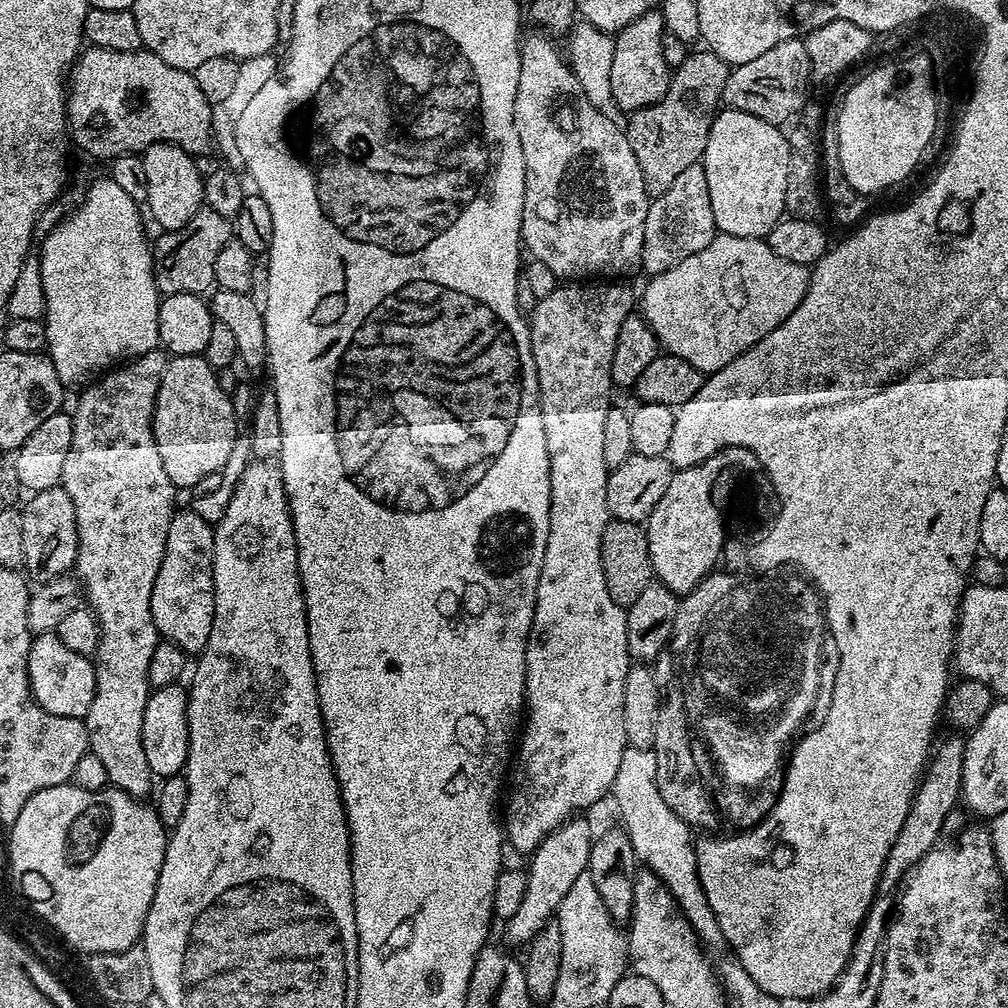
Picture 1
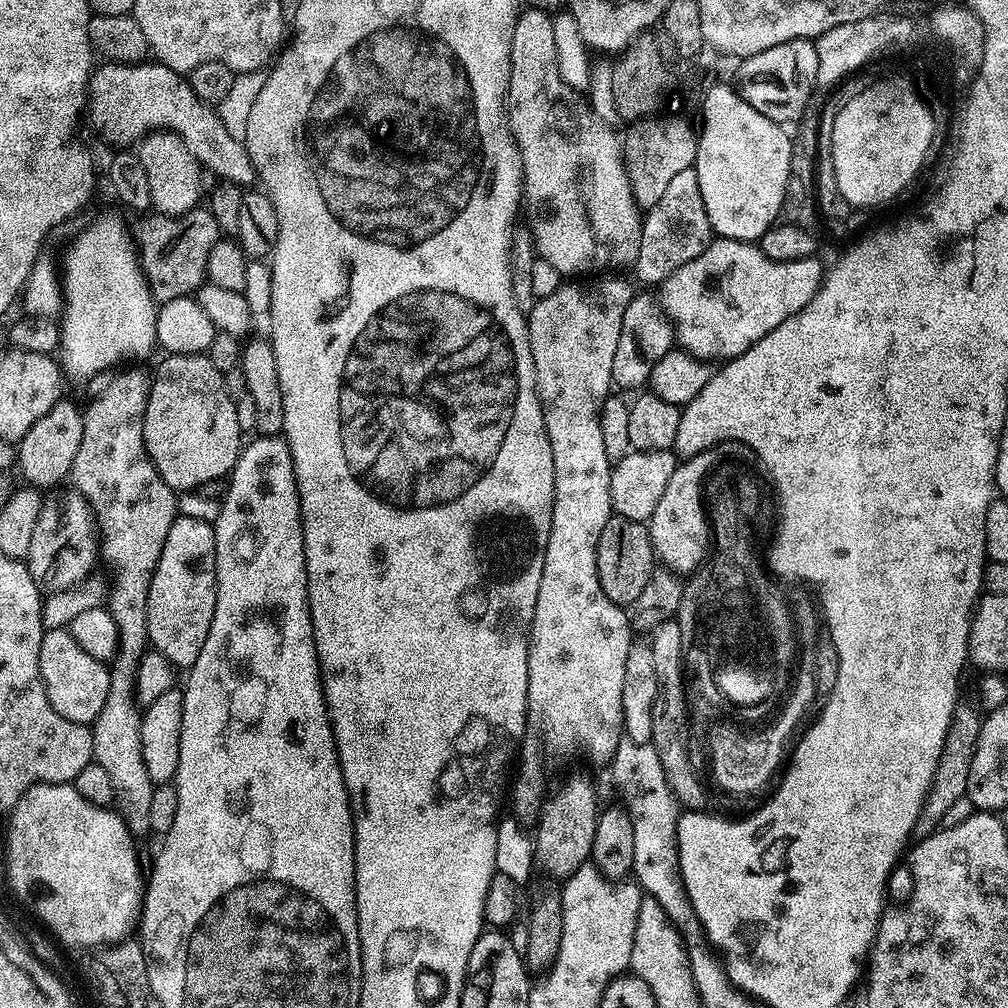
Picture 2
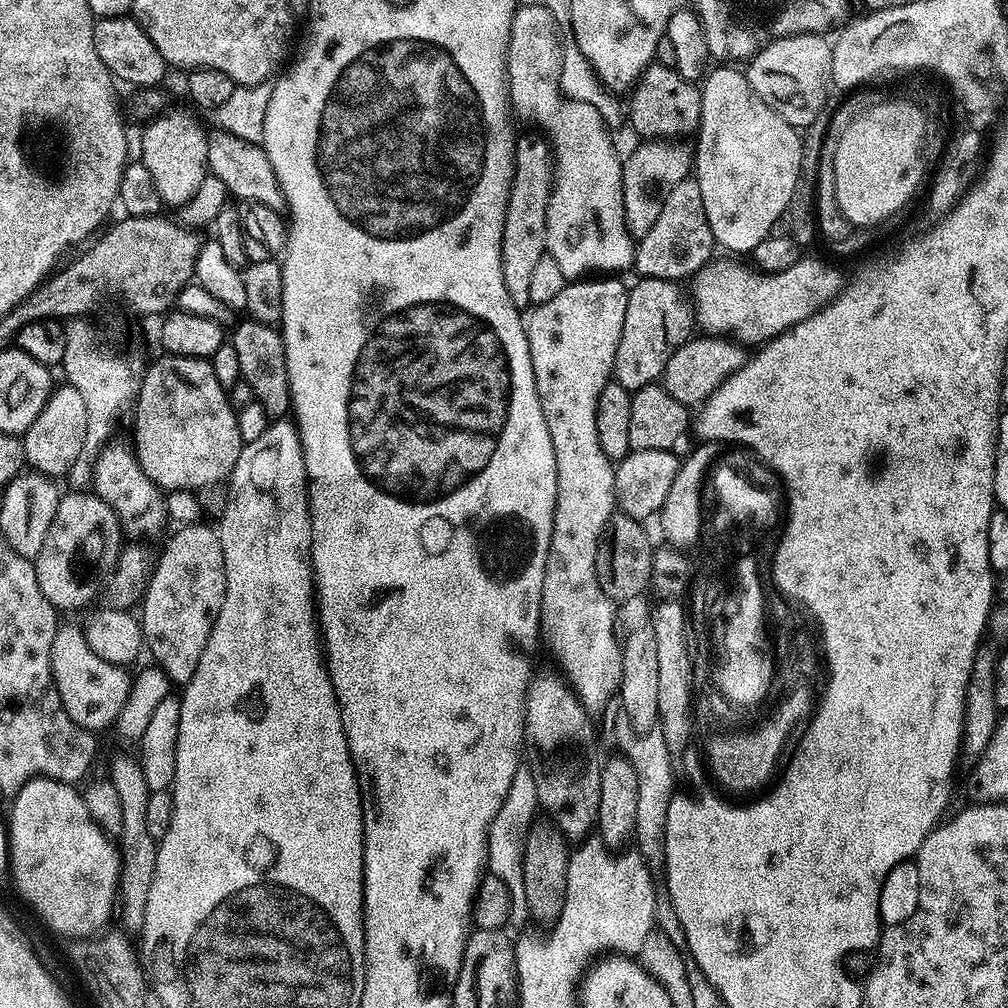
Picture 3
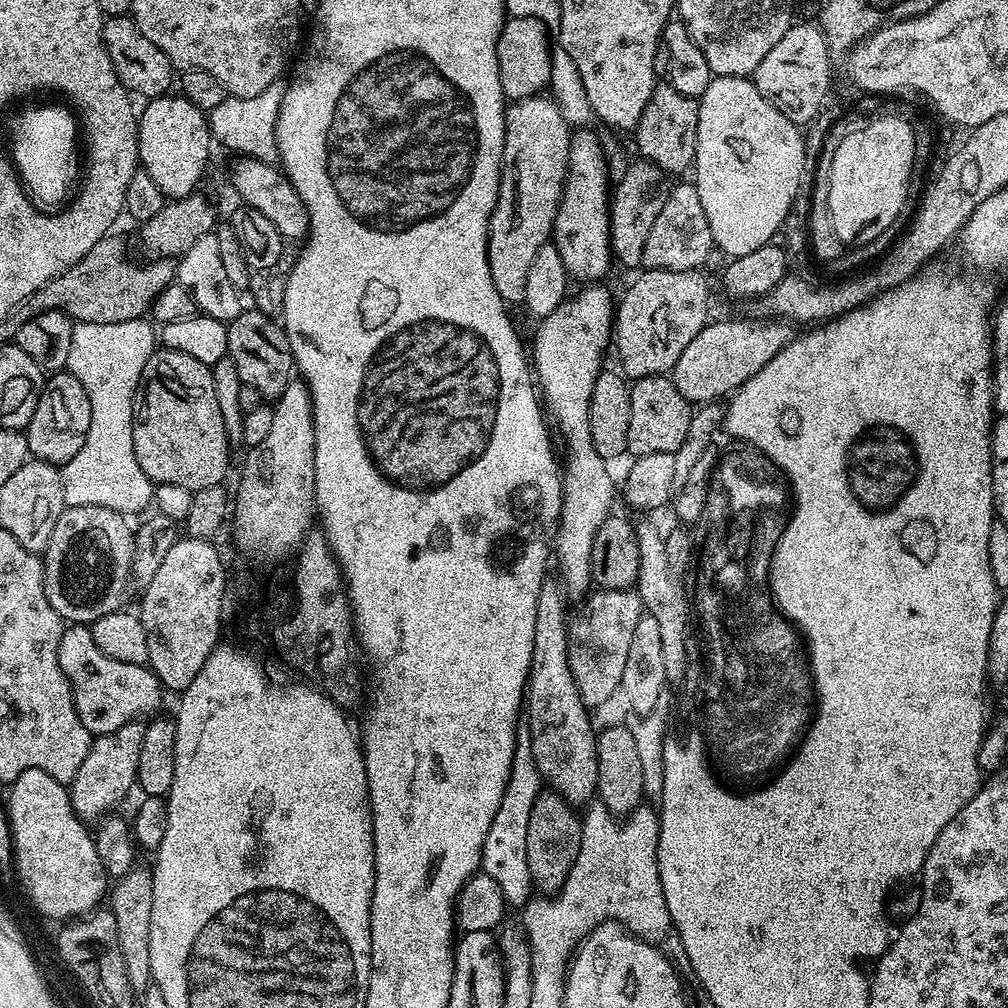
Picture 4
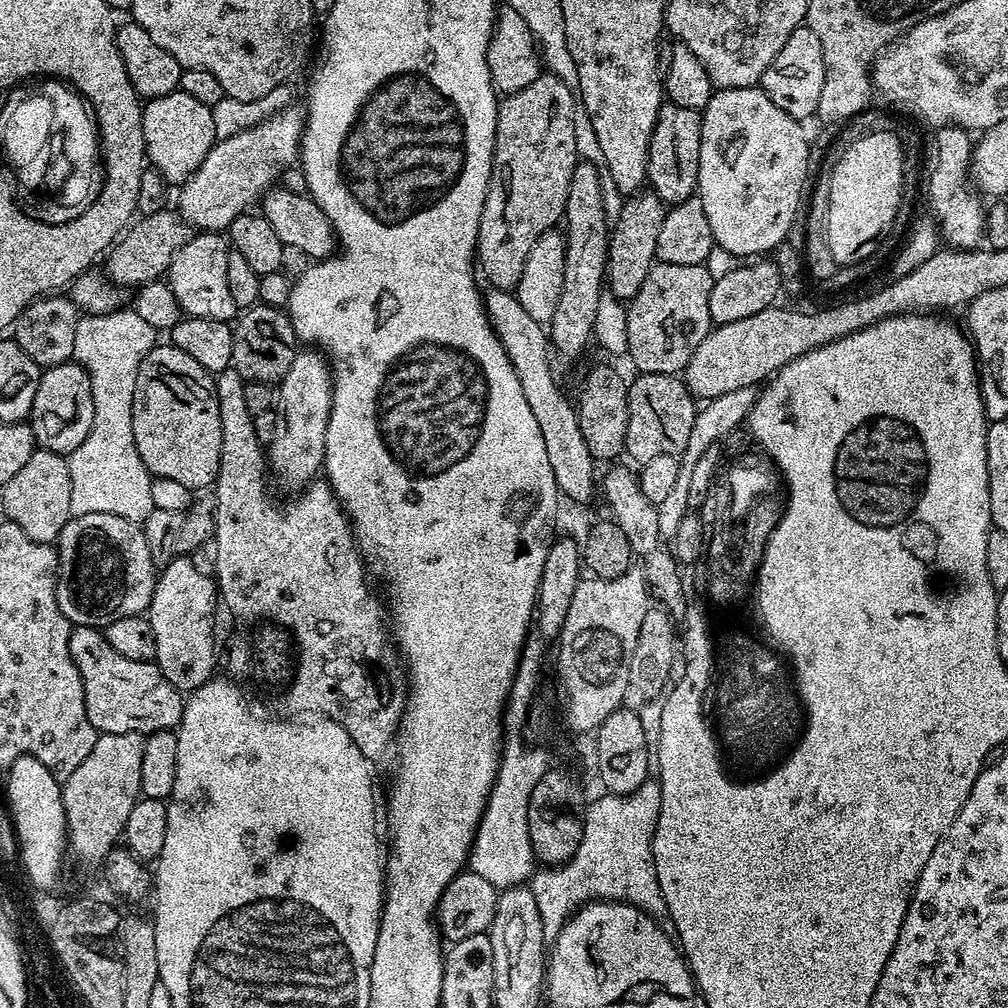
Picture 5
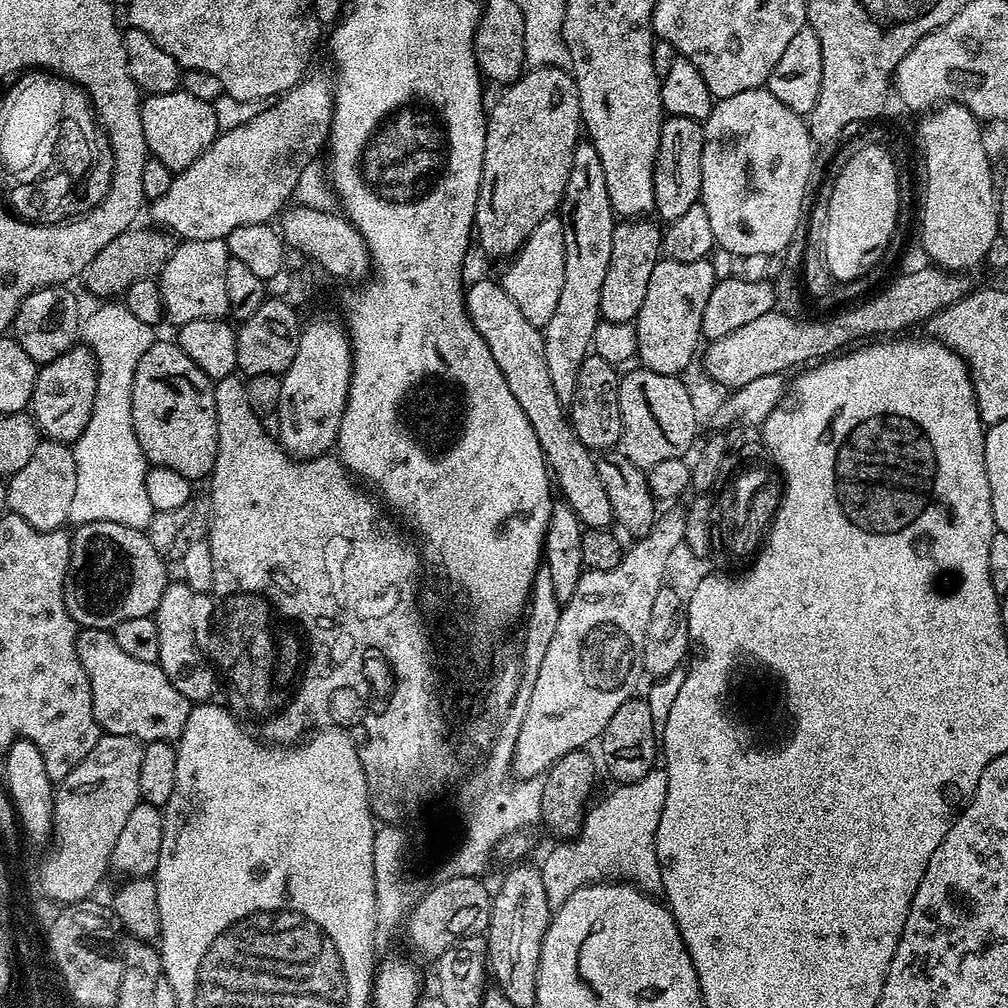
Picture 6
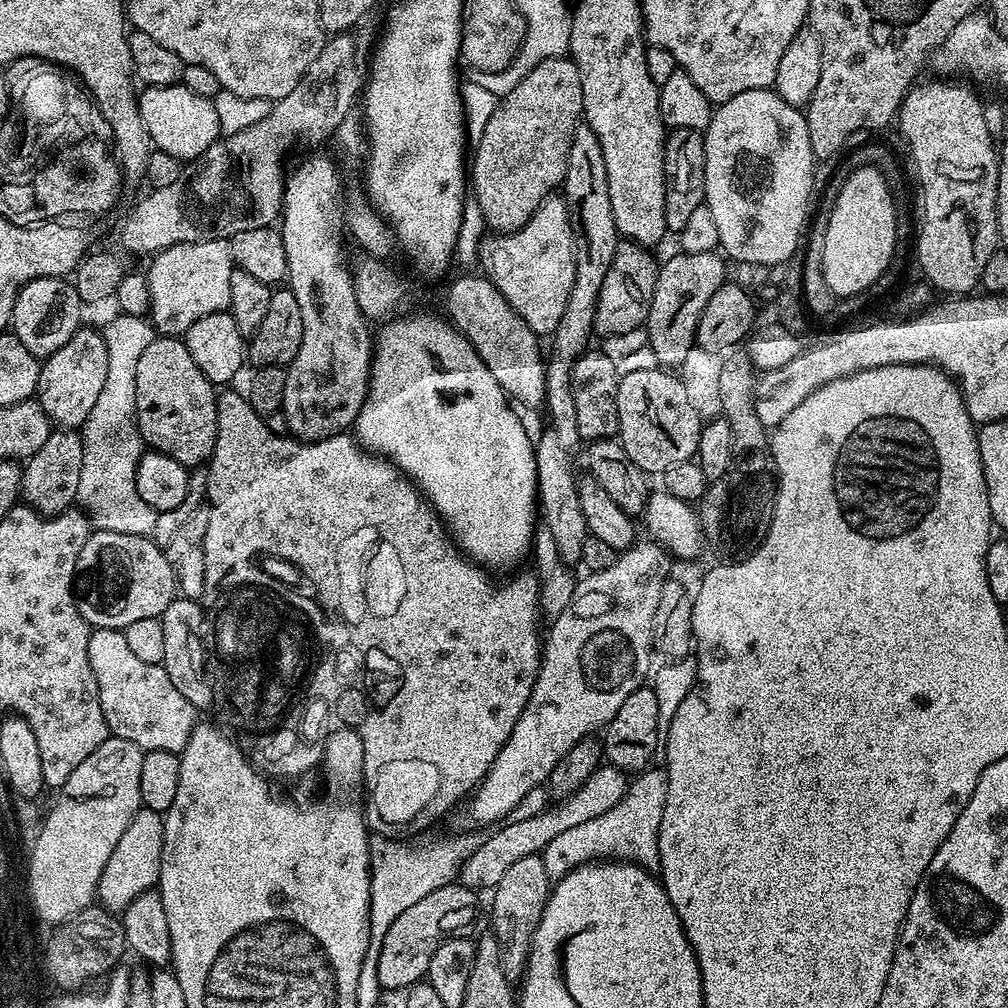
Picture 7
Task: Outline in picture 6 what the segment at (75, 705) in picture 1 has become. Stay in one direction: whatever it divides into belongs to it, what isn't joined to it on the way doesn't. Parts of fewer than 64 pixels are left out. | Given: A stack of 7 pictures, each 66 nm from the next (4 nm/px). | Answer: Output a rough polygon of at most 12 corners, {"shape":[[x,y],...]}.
{"shape":[[107,628],[78,662],[110,736],[179,741],[193,705]]}

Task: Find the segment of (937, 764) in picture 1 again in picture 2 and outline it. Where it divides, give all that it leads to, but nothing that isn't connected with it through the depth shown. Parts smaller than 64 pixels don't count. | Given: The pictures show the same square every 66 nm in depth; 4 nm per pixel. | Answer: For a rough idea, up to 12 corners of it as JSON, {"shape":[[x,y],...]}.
{"shape":[[957,703],[946,742],[916,821],[936,831],[965,799],[971,759],[985,717]]}

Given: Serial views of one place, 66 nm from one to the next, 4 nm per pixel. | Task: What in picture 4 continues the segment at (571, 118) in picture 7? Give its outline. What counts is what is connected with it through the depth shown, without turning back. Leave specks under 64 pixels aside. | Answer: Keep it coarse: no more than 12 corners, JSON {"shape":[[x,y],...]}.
{"shape":[[547,95],[504,110],[488,266],[521,303],[573,133]]}

